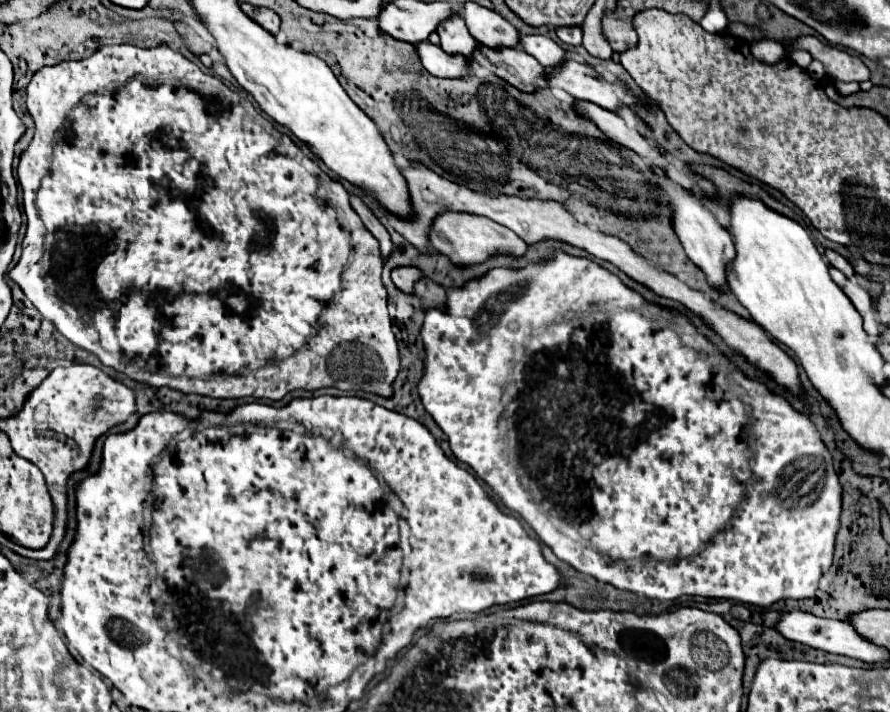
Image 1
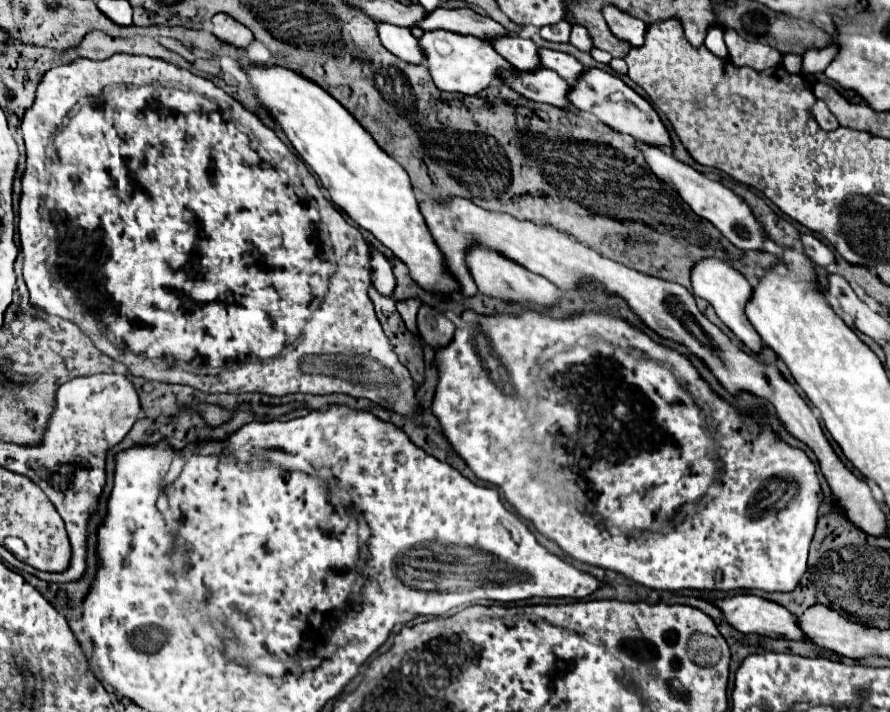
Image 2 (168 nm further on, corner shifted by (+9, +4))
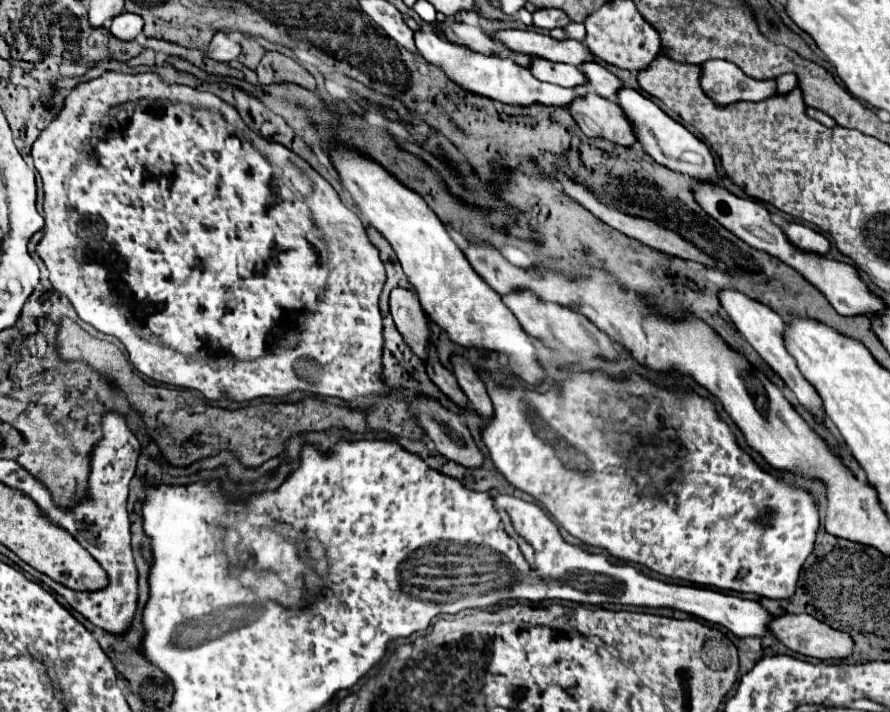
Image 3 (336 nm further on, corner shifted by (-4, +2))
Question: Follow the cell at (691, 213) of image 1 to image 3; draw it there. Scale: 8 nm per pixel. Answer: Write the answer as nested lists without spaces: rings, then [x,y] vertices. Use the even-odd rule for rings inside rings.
[[[729,289],[721,291],[721,293],[719,293],[719,301],[721,301],[721,305],[725,307],[725,311],[729,313],[729,317],[733,319],[737,331],[739,331],[739,333],[751,343],[751,347],[767,361],[767,365],[785,381],[785,385],[797,395],[799,403],[815,417],[815,421],[819,421],[819,423],[825,425],[825,419],[827,419],[827,417],[825,417],[825,409],[823,409],[821,397],[815,393],[815,387],[801,375],[801,371],[799,371],[797,365],[795,365],[795,359],[789,355],[789,351],[787,351],[787,347],[785,347],[785,339],[783,339],[783,335],[785,335],[785,323],[783,323],[783,319],[781,319],[775,311],[771,311],[769,307],[765,307],[765,305],[761,305],[761,303],[745,297],[743,293],[737,293],[737,291],[729,291]]]

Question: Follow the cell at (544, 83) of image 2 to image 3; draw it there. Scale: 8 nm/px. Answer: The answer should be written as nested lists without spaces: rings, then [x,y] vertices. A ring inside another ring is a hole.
[[[589,93],[585,99],[577,97],[569,107],[569,113],[587,137],[601,137],[623,147],[637,143],[631,119],[609,99],[597,97],[595,93]]]

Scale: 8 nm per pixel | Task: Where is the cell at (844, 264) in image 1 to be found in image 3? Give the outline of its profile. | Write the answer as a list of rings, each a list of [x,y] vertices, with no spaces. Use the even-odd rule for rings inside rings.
[[[785,223],[781,229],[783,229],[785,237],[789,241],[793,241],[793,245],[805,253],[825,255],[829,251],[829,241],[821,233],[809,229],[801,223]]]

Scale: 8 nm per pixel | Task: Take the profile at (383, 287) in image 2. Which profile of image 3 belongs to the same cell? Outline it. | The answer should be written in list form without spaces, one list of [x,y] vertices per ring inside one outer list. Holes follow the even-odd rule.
[[[393,289],[389,305],[391,305],[395,327],[401,333],[403,341],[411,347],[413,355],[417,355],[423,363],[427,363],[429,359],[427,345],[431,339],[431,329],[429,329],[427,315],[423,313],[415,293],[405,289]]]

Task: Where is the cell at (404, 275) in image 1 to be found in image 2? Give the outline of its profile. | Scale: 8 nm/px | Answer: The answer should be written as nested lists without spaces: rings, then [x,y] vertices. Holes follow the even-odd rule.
[[[400,299],[400,301],[396,301],[396,307],[398,307],[398,313],[402,315],[406,327],[412,329],[414,333],[418,333],[418,329],[416,329],[416,311],[420,307],[420,299]]]

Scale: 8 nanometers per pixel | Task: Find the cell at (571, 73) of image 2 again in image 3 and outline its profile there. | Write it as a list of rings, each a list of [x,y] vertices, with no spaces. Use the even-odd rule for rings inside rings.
[[[593,63],[593,65],[581,65],[581,71],[589,77],[589,87],[593,93],[597,93],[603,99],[611,99],[615,101],[617,91],[623,87],[623,83],[611,73],[607,71],[603,65]]]

